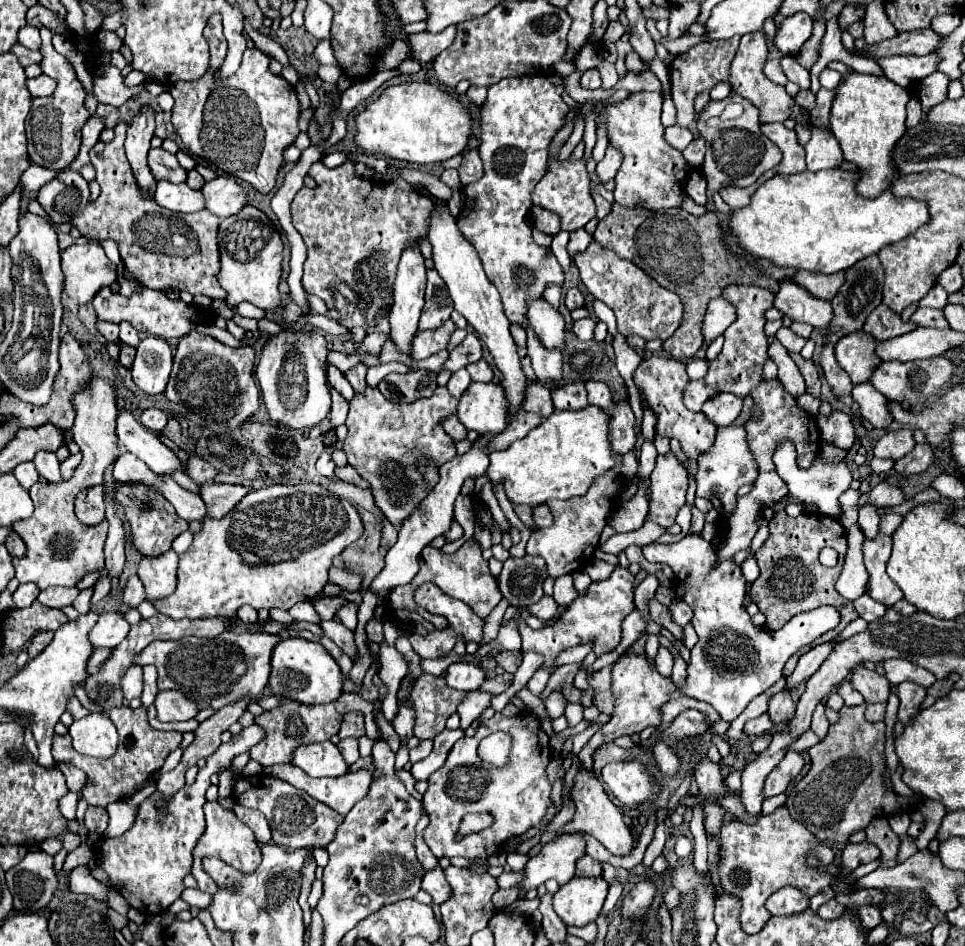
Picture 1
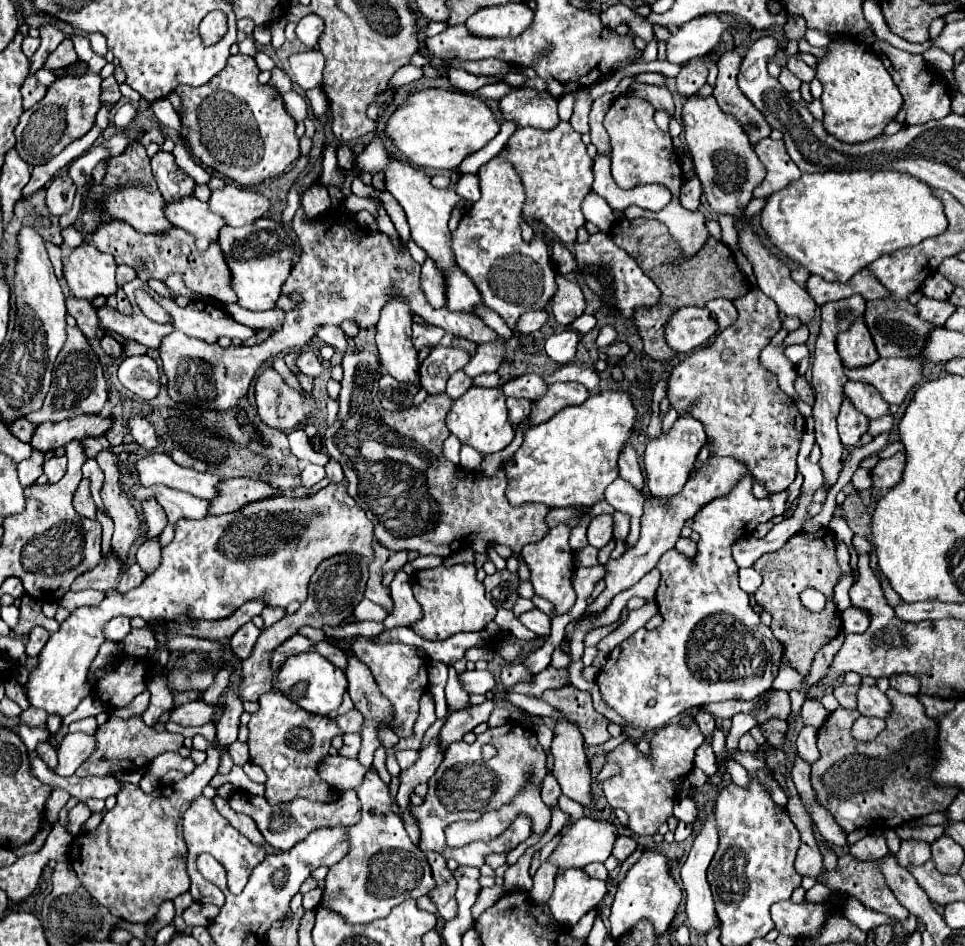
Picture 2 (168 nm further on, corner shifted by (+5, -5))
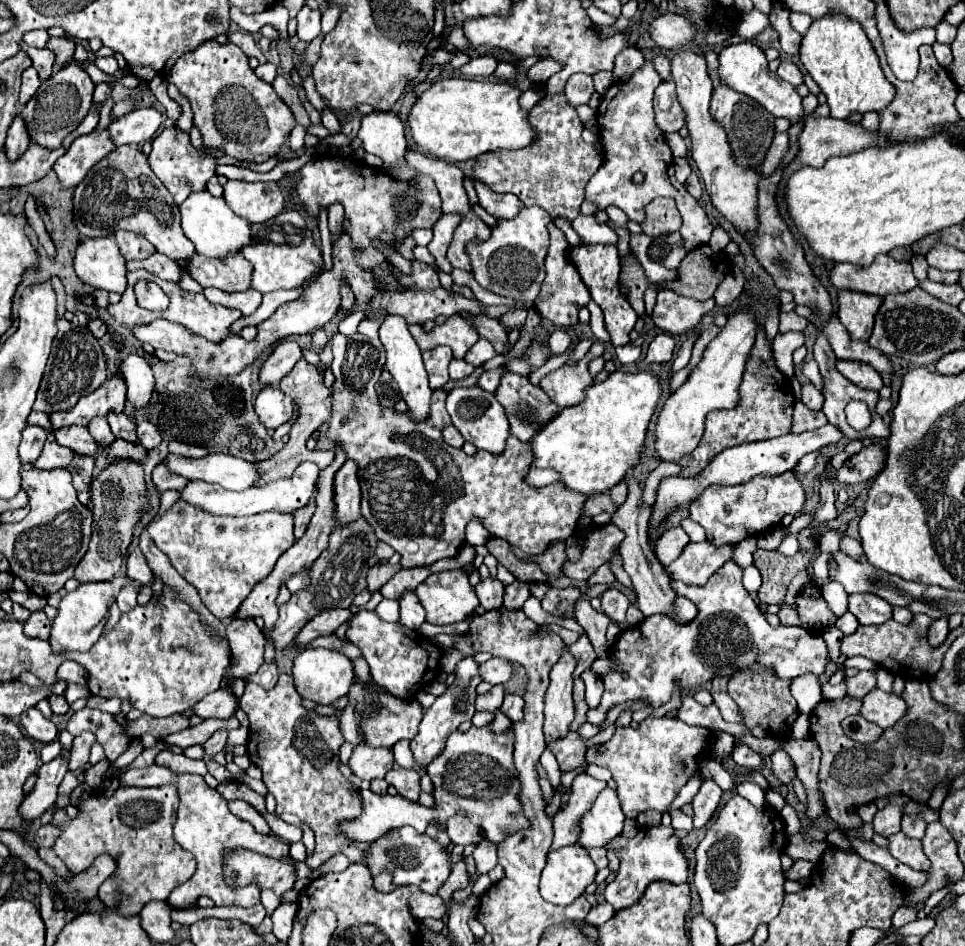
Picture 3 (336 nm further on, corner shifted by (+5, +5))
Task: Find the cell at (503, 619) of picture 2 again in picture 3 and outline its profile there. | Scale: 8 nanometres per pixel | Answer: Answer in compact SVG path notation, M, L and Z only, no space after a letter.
M514 582L514 584L510 584L510 586L506 588L506 594L504 594L504 606L506 606L508 610L520 608L528 596L530 596L528 586L524 586L524 582Z

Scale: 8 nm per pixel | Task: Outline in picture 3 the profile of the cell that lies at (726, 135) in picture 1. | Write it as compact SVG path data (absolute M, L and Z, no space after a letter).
M680 48L672 54L672 76L676 82L678 100L686 112L686 128L690 130L692 142L692 160L706 184L706 192L712 198L712 204L730 220L740 232L756 230L756 202L758 202L758 180L760 174L756 170L744 170L732 162L732 152L728 150L728 142L724 138L724 128L712 122L708 112L712 98L712 80L708 76L708 66L704 56Z

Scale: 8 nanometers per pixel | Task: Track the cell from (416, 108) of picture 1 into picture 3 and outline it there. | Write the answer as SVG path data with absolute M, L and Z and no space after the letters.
M440 80L412 106L408 116L418 148L430 156L462 162L494 150L520 150L536 140L528 112L520 108L522 90L508 82L490 80Z

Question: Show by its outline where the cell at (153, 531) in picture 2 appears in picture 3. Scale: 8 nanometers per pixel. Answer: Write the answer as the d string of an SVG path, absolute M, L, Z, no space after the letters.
M158 464L158 466L154 468L152 480L154 480L154 484L158 486L160 492L166 492L166 490L172 490L172 488L180 490L180 488L184 488L184 486L188 484L188 480L184 480L182 476L172 474L172 472L166 468L166 464Z

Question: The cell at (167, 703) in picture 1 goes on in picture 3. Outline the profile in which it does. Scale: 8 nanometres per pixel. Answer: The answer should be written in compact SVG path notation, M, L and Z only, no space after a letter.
M218 688L202 698L192 710L202 718L232 718L238 710L238 698L228 692L228 688Z

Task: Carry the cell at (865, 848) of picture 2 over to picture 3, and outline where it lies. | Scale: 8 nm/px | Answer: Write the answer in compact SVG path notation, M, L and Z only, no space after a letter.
M888 794L888 804L876 812L874 816L874 832L880 836L890 836L900 830L900 818L902 818L902 808L910 798L904 794Z

